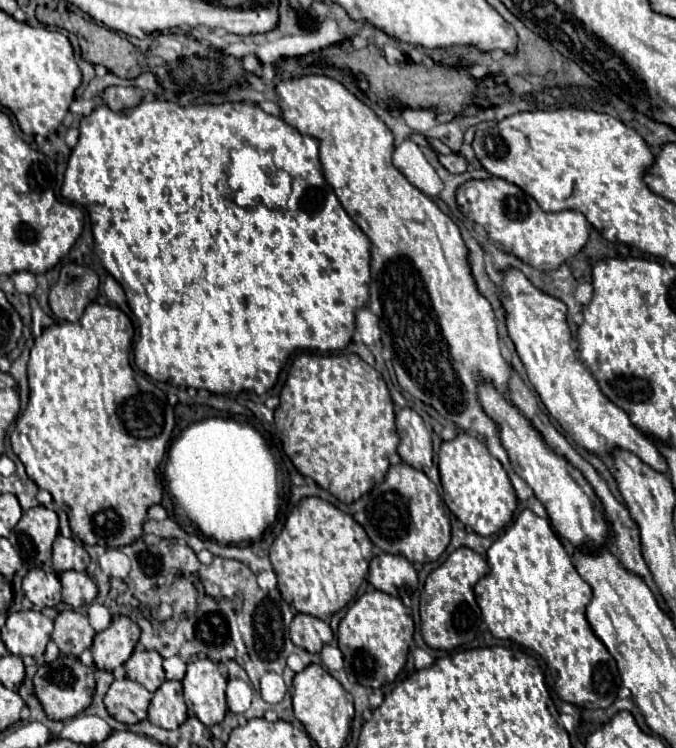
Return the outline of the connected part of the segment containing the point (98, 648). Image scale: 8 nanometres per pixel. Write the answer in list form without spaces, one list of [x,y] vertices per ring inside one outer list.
[[[117,617],[111,621],[109,629],[95,635],[91,653],[95,667],[101,671],[113,671],[131,657],[139,641],[139,627],[129,617]]]

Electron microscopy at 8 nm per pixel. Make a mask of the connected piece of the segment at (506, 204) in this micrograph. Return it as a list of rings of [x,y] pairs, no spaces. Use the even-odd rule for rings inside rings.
[[[489,177],[485,181],[467,181],[457,189],[457,205],[467,219],[487,231],[489,239],[501,243],[523,263],[539,271],[557,269],[569,257],[577,255],[589,239],[589,223],[585,215],[579,211],[545,213],[531,195],[499,177]]]

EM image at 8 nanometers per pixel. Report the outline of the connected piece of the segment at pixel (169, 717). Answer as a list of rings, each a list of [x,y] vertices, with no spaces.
[[[165,681],[151,699],[149,721],[163,729],[177,729],[187,719],[187,705],[183,701],[183,685],[179,681]]]

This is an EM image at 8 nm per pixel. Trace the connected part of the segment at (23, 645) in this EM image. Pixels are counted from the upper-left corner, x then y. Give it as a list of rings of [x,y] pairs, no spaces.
[[[19,611],[19,613],[11,613],[7,617],[7,623],[5,627],[1,629],[1,639],[5,643],[5,647],[13,653],[13,655],[19,655],[19,657],[35,657],[35,659],[41,659],[43,653],[45,653],[45,647],[47,643],[51,641],[51,631],[53,631],[53,621],[47,619],[43,613],[39,611]]]

